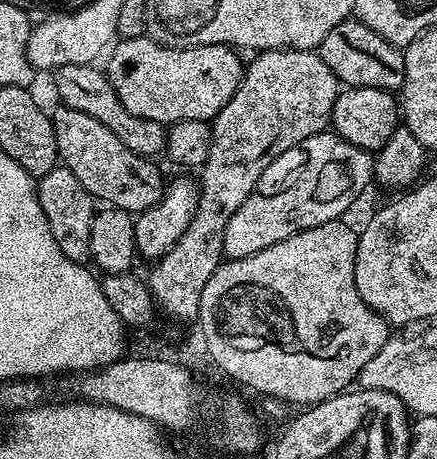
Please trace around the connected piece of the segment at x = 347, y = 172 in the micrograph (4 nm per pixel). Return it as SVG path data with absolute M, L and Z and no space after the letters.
M327 129L308 137L304 150L306 160L302 163L303 171L295 183L288 184L275 195L249 195L244 205L232 213L224 229L222 253L226 259L243 259L304 229L341 220L345 216L342 214L361 197L362 190L374 179L375 156L344 142L333 130Z

